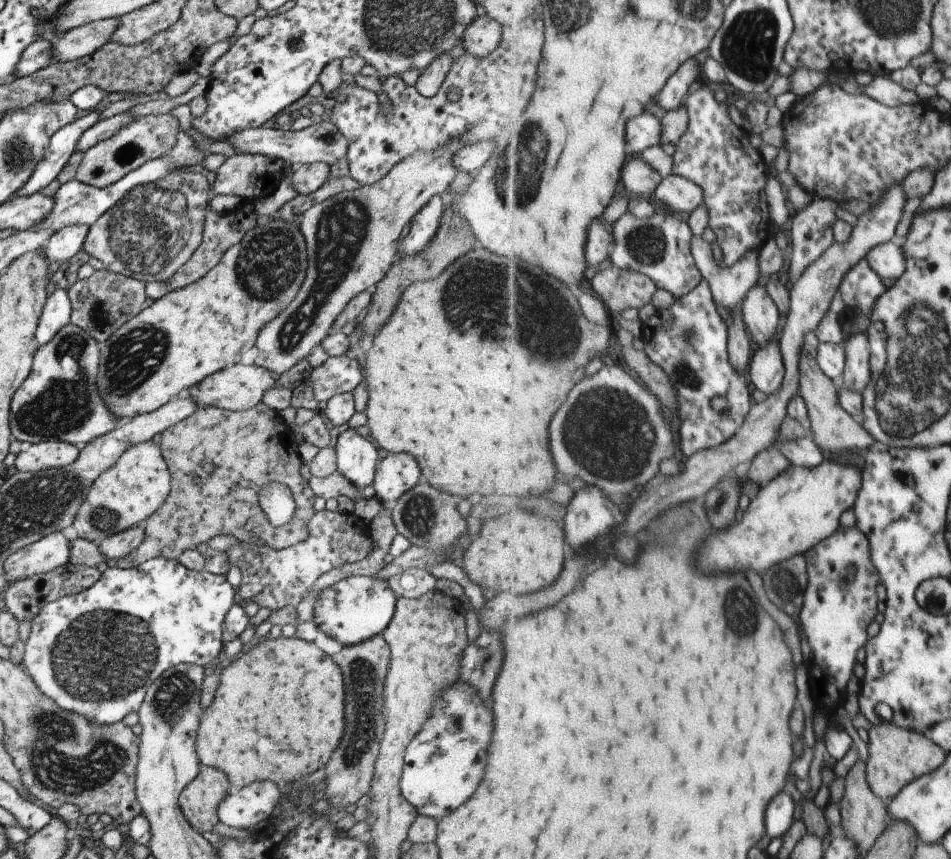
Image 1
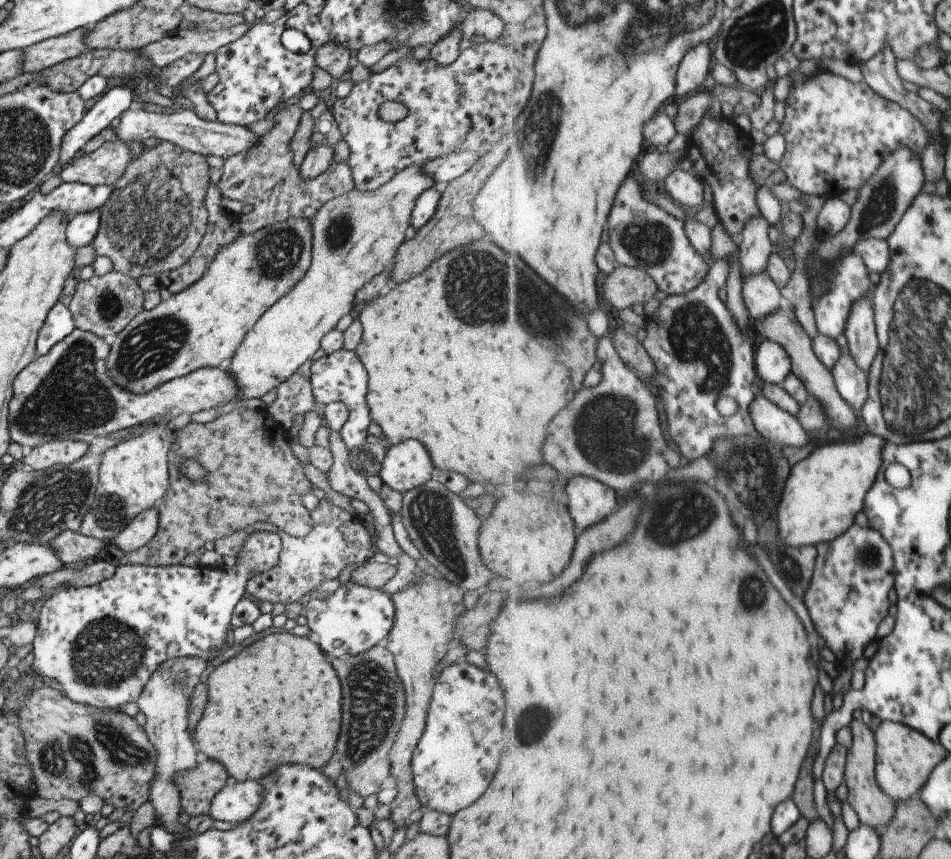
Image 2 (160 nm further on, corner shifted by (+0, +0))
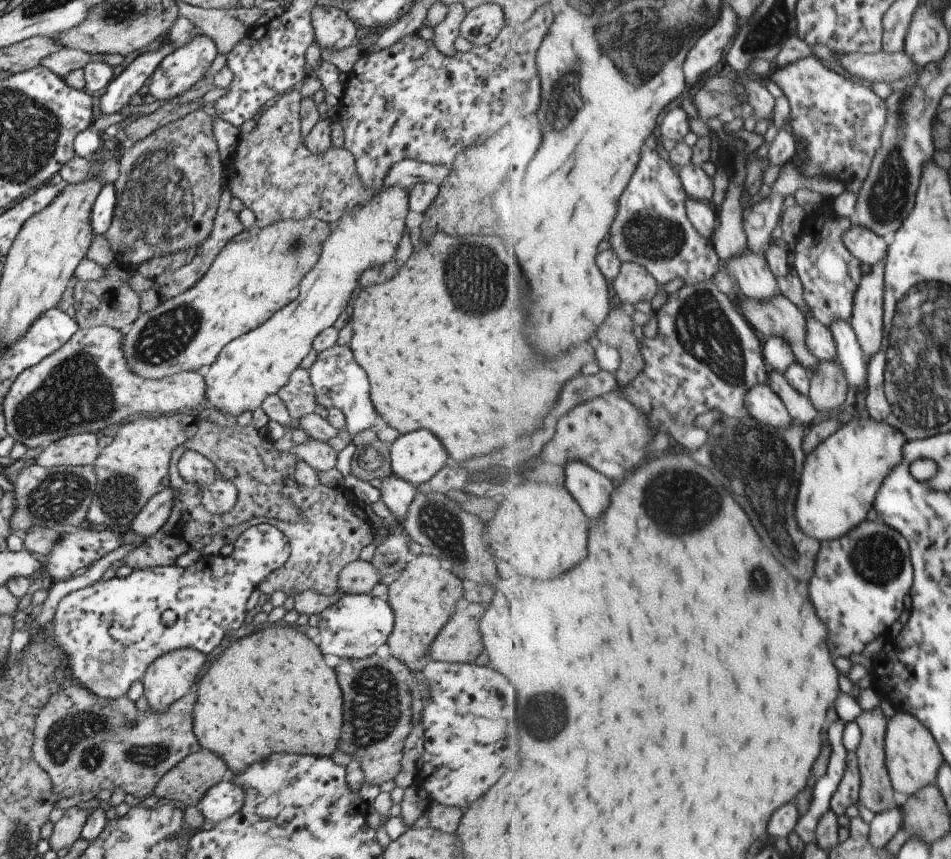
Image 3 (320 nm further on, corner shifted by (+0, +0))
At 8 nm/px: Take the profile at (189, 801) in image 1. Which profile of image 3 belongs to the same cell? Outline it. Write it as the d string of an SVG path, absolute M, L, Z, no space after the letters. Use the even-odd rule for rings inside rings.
M200 748L170 768L157 781L153 794L181 807L197 807L201 795L217 784L227 769L219 756Z

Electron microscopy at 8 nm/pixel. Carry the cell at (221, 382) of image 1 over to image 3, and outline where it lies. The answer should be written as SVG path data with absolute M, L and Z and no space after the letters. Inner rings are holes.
M99 326L77 329L71 338L37 364L23 369L11 383L1 401L4 429L14 442L26 448L46 447L52 441L79 433L94 433L117 422L125 423L131 414L169 414L179 411L197 412L205 408L205 385L200 372L183 371L160 379L146 379L135 374L122 353L122 332Z

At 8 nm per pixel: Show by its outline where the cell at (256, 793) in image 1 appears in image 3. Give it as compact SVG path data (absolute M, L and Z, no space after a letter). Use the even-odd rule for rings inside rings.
M220 780L201 795L197 809L204 820L218 823L237 812L244 801L243 789L227 780Z

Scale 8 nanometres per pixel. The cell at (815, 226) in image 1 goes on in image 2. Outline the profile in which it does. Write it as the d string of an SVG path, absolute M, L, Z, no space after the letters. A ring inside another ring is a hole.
M764 339L756 351L756 367L765 382L783 387L792 373L792 360L781 343Z

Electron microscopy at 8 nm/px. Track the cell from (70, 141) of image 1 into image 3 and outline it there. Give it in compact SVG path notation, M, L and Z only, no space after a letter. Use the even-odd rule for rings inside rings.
M165 41L156 50L147 50L133 58L119 75L109 81L107 90L100 96L101 114L119 112L123 106L127 105L129 97L143 86L143 82L149 78L163 57L173 51L174 44L171 41Z

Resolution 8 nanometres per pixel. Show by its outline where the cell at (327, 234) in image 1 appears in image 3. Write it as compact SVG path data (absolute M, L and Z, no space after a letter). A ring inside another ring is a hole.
M400 186L384 187L383 190L379 189L370 201L342 214L331 225L330 235L322 242L318 261L301 279L297 296L257 328L230 340L210 366L201 369L205 385L205 408L215 408L228 419L242 421L260 406L269 394L275 394L289 380L301 358L311 350L313 339L322 330L331 327L342 310L348 310L351 297L358 290L359 275L367 267L383 264L394 255L399 239L407 230L404 225L407 196L408 191Z

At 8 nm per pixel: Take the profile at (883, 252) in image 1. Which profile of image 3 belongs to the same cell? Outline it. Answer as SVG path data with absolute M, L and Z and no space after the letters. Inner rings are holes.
M859 224L843 235L843 240L859 260L872 267L888 255L888 246L880 234Z

